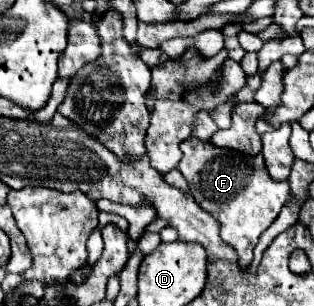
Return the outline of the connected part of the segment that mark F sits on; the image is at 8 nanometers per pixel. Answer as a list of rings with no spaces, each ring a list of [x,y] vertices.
[[[188,139],[180,149],[182,161],[178,169],[190,183],[192,197],[202,209],[220,221],[220,237],[238,251],[240,265],[248,267],[252,263],[252,249],[258,245],[260,235],[274,223],[282,205],[288,201],[290,183],[274,181],[268,175],[262,153],[244,155],[200,139]]]

